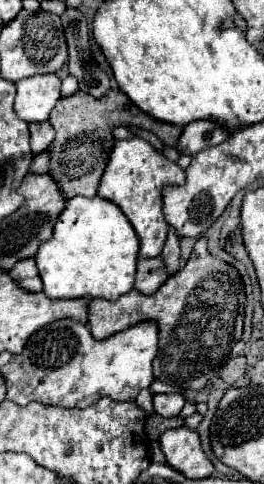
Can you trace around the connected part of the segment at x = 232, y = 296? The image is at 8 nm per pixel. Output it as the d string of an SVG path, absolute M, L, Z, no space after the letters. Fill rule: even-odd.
M201 237L185 267L171 275L153 295L129 291L115 301L91 299L87 323L95 339L107 339L141 321L155 321L159 325L159 353L153 361L155 379L181 389L203 389L243 335L243 309L245 291L239 273L225 261L209 255L207 239Z

